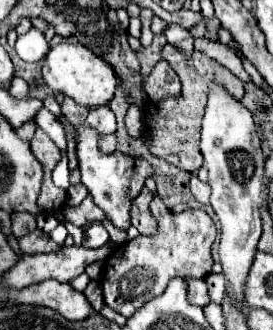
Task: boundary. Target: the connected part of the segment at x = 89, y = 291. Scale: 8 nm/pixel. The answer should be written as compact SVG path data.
M91 280L89 282L89 286L83 290L83 294L87 296L87 300L91 302L91 306L93 306L93 310L101 310L101 306L103 306L103 290L101 290L101 284L99 282L95 282L95 280Z

